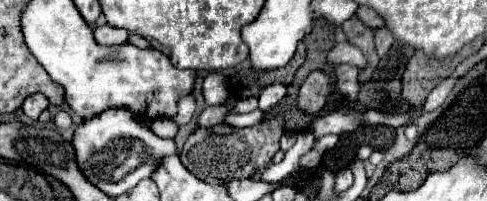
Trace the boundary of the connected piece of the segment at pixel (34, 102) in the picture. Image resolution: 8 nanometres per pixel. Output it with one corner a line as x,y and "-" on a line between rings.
34,93
34,95
26,97
22,109
24,109
24,113
26,113
30,119
38,119
38,115
40,115
44,109
48,109
48,105
50,105
50,103
48,103
48,99
46,99
42,93

